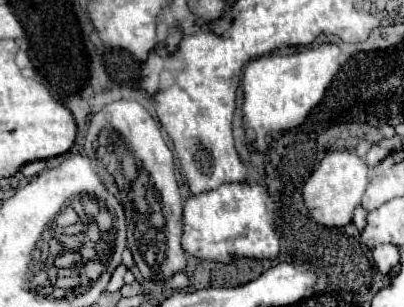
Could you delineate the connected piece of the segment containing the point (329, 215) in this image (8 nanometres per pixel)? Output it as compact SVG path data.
M333 151L327 153L319 167L311 173L303 185L303 203L319 225L325 227L345 227L353 219L353 209L361 205L361 197L369 185L369 167L353 151Z

